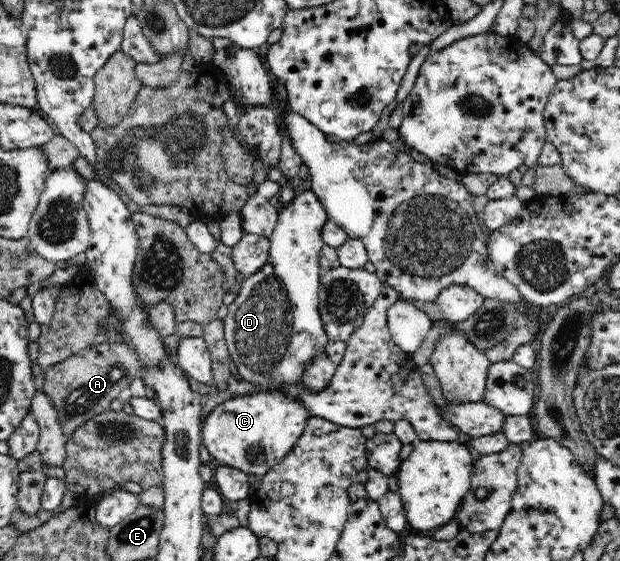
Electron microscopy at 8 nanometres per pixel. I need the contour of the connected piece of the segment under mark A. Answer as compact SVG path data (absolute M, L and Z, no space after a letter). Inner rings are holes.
M105 341L49 367L44 372L42 389L57 411L58 422L65 437L69 438L81 424L109 410L111 401L119 397L119 393L140 374L140 370L141 362L131 346L123 342L109 344Z

